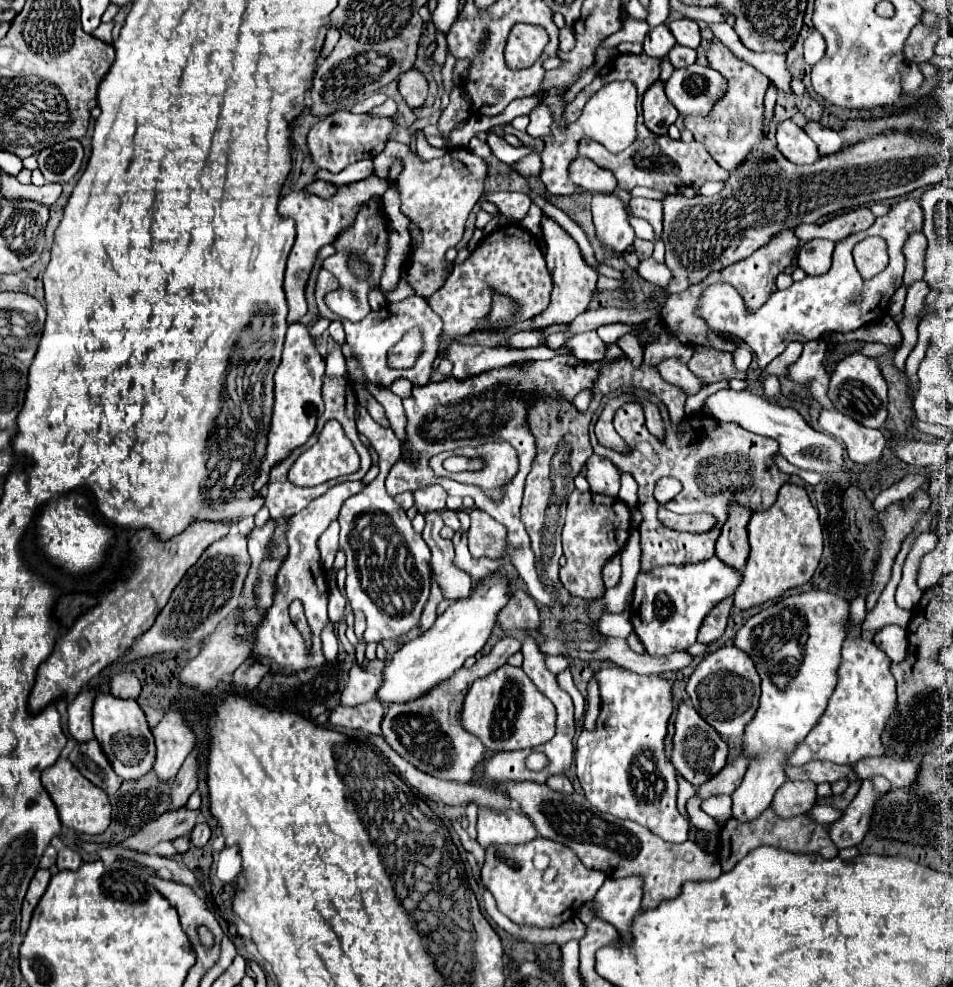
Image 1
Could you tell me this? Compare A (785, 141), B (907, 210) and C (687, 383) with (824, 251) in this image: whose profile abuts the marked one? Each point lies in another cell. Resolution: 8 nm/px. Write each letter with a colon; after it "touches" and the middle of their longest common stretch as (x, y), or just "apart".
A: apart
B: touches (830, 265)
C: apart

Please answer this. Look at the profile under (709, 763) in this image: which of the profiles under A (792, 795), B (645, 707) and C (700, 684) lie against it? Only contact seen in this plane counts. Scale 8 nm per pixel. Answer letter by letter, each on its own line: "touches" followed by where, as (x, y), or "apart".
A: apart
B: touches (673, 765)
C: touches (706, 721)

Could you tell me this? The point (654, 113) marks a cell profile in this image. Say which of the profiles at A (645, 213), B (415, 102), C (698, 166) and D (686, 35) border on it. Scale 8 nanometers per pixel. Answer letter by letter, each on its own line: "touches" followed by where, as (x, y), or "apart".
A: apart
B: apart
C: touches (649, 128)
D: apart

